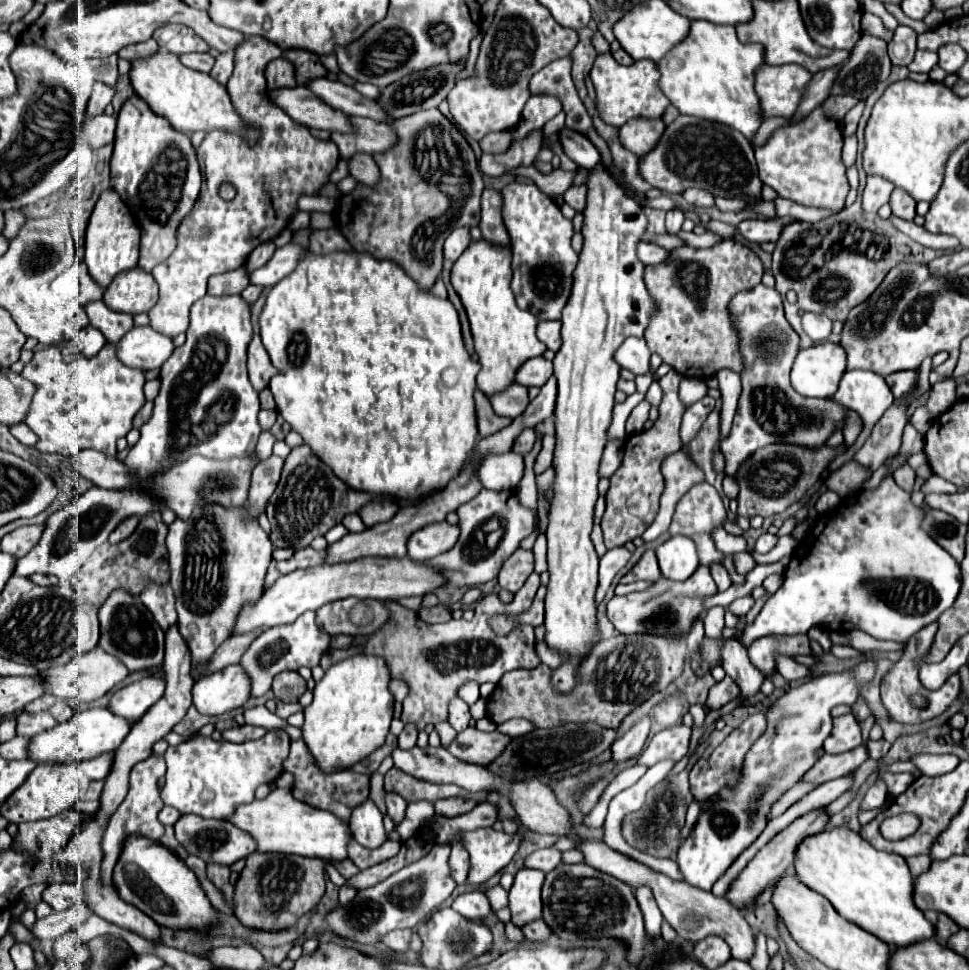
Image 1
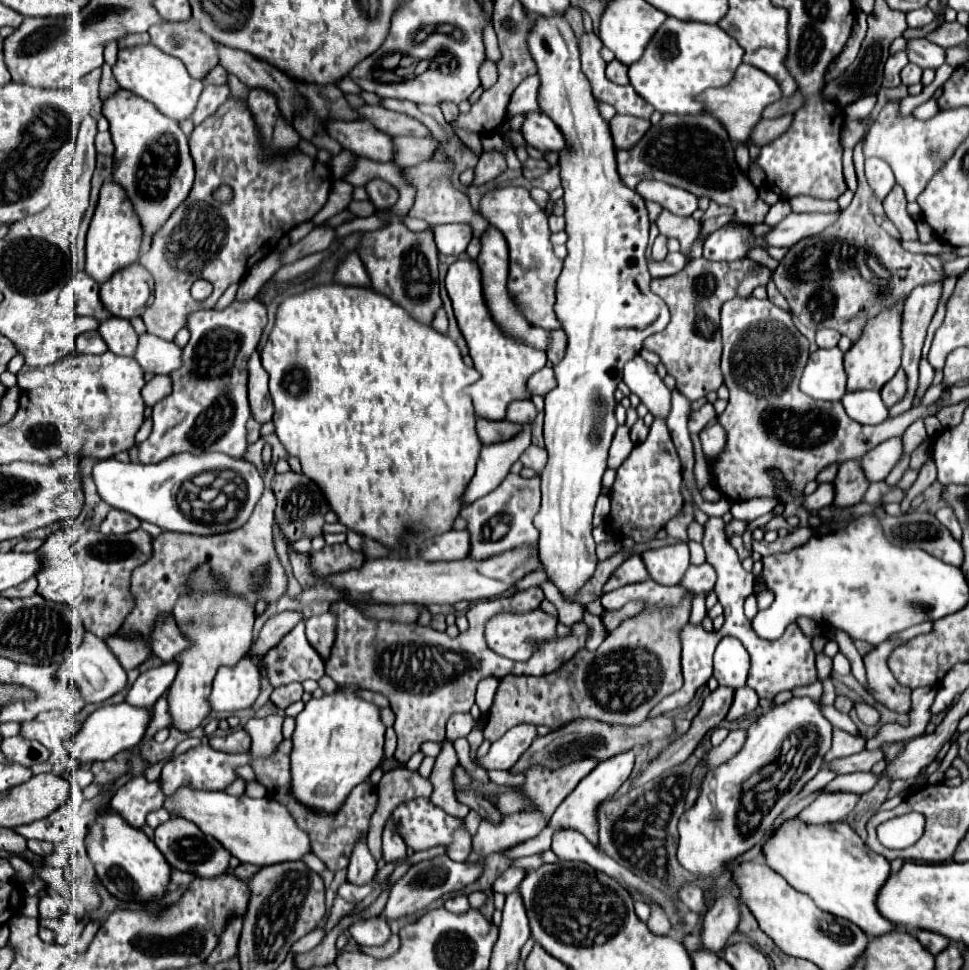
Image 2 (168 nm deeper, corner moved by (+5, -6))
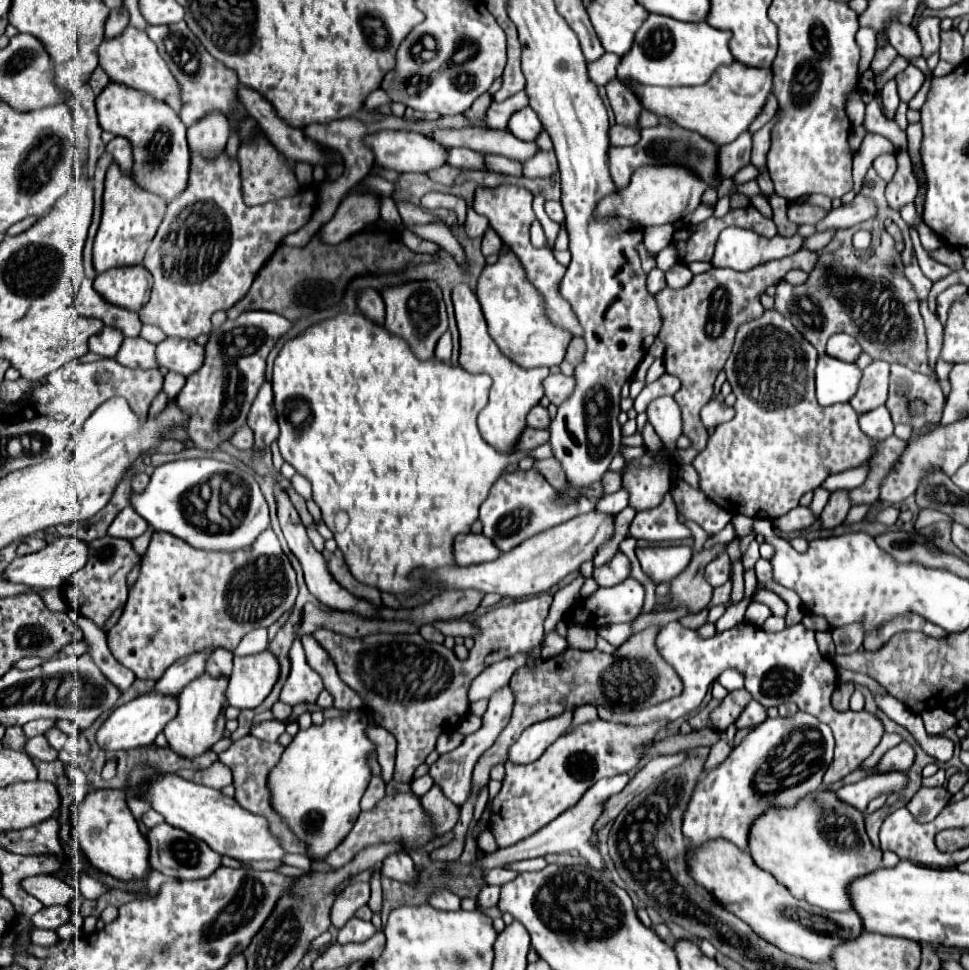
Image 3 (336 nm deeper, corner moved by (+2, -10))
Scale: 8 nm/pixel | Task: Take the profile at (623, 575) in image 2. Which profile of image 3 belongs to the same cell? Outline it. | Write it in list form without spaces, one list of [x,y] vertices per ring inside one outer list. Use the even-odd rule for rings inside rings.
[[[621,551],[609,563],[605,563],[603,567],[593,569],[593,579],[599,583],[599,587],[619,585],[629,575],[631,575],[631,563],[629,563],[627,555],[623,555]]]

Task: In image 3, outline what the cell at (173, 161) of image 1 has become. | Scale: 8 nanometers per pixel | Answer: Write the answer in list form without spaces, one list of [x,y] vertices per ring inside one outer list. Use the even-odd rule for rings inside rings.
[[[109,83],[95,103],[99,125],[105,131],[111,131],[113,135],[123,135],[131,143],[133,149],[131,179],[139,187],[145,187],[145,191],[151,191],[163,197],[165,201],[175,199],[175,195],[181,195],[187,189],[191,165],[191,151],[185,137],[187,127],[183,125],[181,117],[167,103],[155,101],[141,91],[123,87],[119,83]]]

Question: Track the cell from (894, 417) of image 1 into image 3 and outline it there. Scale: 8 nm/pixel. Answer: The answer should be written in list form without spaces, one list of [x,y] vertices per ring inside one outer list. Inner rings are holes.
[[[839,489],[833,491],[829,497],[829,503],[825,505],[825,509],[821,511],[821,521],[825,529],[833,529],[837,525],[841,525],[847,517],[851,509],[851,499],[849,499],[849,491],[847,489]]]

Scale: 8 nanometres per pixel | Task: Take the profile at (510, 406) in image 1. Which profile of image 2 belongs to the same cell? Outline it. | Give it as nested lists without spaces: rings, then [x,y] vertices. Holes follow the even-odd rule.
[[[514,401],[508,407],[508,417],[506,419],[512,421],[512,423],[524,425],[524,423],[532,423],[536,419],[536,415],[538,415],[538,411],[536,411],[532,401]]]

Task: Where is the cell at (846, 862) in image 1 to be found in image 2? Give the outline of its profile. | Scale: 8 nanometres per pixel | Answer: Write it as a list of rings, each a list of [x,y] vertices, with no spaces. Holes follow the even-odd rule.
[[[788,819],[764,841],[762,855],[768,867],[780,873],[796,891],[806,893],[816,907],[856,923],[868,937],[894,929],[876,911],[876,895],[890,875],[890,863],[866,847],[846,821],[806,825],[800,819]]]

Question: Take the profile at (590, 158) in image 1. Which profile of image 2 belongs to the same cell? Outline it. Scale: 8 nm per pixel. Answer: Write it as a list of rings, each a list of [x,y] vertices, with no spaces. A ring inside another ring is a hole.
[[[526,113],[520,133],[522,133],[524,141],[528,145],[536,147],[538,151],[556,151],[558,153],[566,147],[566,141],[564,141],[560,129],[544,113]]]

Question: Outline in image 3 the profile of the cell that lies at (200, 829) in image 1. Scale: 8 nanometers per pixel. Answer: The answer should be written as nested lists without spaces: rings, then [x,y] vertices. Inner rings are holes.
[[[159,823],[155,825],[149,835],[149,861],[151,867],[161,871],[163,875],[169,877],[177,877],[177,879],[207,879],[211,877],[219,867],[221,867],[221,855],[211,851],[211,847],[207,847],[207,843],[203,843],[201,839],[195,839],[193,835],[189,835],[187,831],[175,829],[169,823]]]

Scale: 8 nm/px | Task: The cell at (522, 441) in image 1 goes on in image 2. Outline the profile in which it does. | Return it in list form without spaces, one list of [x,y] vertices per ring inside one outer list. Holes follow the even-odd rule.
[[[530,445],[530,447],[524,451],[524,455],[520,457],[520,461],[522,461],[524,467],[530,467],[530,469],[534,469],[536,473],[542,473],[542,469],[546,467],[546,461],[548,461],[548,453],[546,453],[546,449],[542,449],[542,447]]]

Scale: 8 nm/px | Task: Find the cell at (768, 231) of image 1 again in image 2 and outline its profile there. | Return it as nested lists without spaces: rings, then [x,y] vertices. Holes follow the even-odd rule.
[[[840,211],[836,213],[792,213],[788,215],[778,227],[774,227],[772,233],[766,235],[770,247],[792,247],[794,243],[818,235],[826,227],[834,225],[840,217]]]

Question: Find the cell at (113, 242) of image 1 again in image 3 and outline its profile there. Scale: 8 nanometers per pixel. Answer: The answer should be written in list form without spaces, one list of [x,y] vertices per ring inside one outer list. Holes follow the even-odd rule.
[[[113,163],[105,177],[105,193],[103,193],[103,205],[101,225],[93,243],[93,267],[97,273],[103,273],[113,267],[123,265],[139,265],[143,261],[143,255],[165,215],[167,203],[137,187],[129,175],[123,175],[119,167]]]

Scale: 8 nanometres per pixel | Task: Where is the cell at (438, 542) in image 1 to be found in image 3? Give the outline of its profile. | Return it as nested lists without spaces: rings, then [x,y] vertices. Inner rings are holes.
[[[465,533],[455,537],[453,557],[455,557],[455,563],[459,565],[475,565],[475,563],[485,563],[499,557],[499,551],[485,535]]]

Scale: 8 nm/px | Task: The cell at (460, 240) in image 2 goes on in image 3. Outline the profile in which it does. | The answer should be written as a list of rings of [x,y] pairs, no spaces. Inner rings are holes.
[[[467,209],[467,219],[465,219],[465,233],[469,239],[475,239],[475,237],[481,237],[485,231],[487,231],[489,223],[487,219],[483,219],[483,215],[475,213],[473,209]]]

